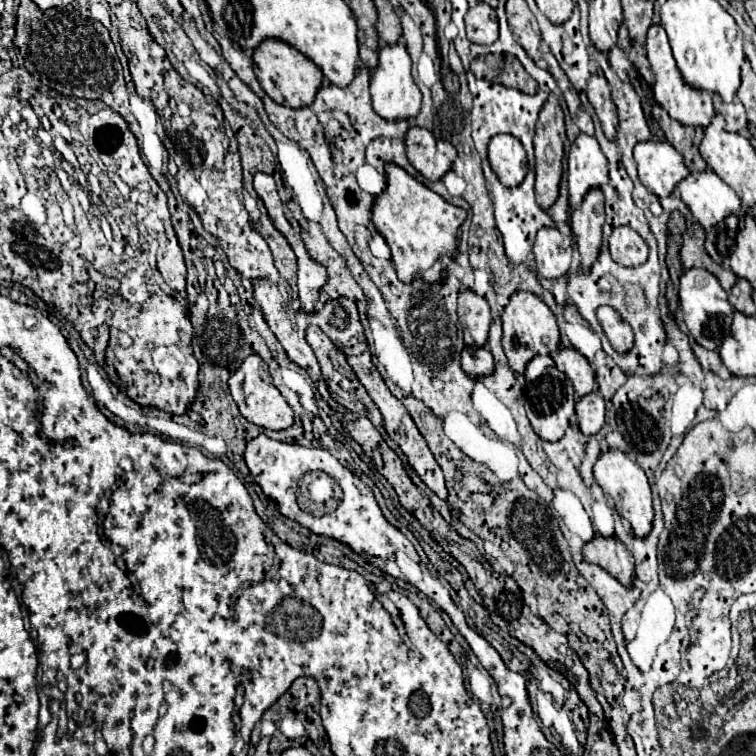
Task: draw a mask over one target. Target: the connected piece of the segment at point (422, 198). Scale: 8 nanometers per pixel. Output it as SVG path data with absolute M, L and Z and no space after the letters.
M392 162L386 164L386 188L374 200L372 222L392 250L400 280L408 282L414 280L414 276L428 282L440 280L440 272L446 270L456 252L456 236L464 220L466 210L446 202L440 194L412 178L404 168Z

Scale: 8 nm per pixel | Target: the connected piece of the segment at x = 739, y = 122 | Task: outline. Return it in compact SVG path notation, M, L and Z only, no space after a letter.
M714 94L714 108L726 118L726 128L728 128L728 132L740 132L742 128L746 128L746 124L748 124L748 120L746 120L746 110L744 110L744 106L742 106L738 100L726 104L726 102L720 98L720 94Z

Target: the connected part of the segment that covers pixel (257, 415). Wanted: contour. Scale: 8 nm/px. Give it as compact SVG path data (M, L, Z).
M258 354L246 356L242 366L230 376L228 384L230 384L232 398L234 398L234 402L240 408L240 414L248 422L252 422L256 426L262 426L262 428L268 428L268 430L284 430L284 428L292 426L294 412L288 406L288 402L282 398L278 388L272 384L272 376L268 372L268 364Z

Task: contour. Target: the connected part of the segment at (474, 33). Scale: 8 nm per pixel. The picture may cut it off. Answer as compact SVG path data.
M480 2L466 14L466 32L474 44L492 44L498 38L498 18L488 4Z

